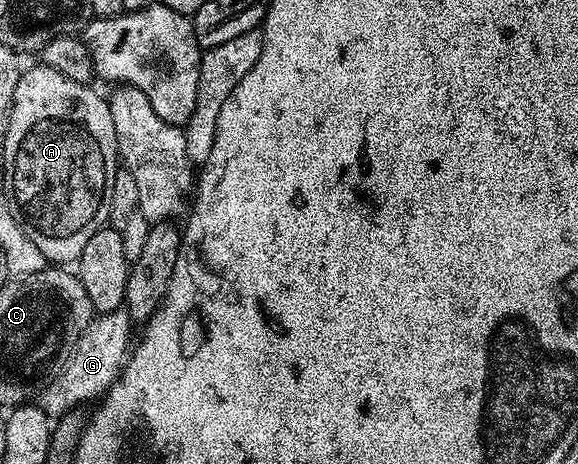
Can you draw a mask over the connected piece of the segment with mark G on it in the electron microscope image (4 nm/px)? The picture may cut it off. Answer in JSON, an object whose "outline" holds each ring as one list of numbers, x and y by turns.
{"outline":[[123,309,93,317,76,342,65,367,41,389,38,405,52,420,57,420,82,403,99,399,118,378,125,363,130,343,130,317]]}

